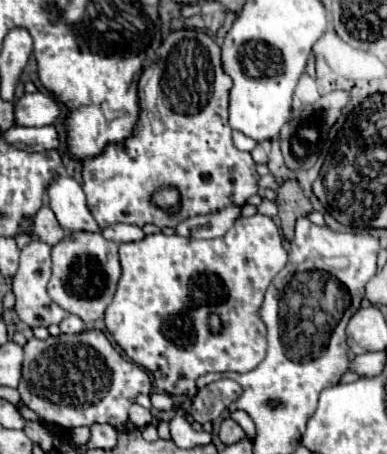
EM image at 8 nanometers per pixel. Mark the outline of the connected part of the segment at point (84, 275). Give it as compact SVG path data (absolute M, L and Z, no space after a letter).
M68 233L58 245L52 247L52 277L48 293L56 305L88 323L104 317L104 309L114 297L118 279L118 243L104 239L102 233Z

